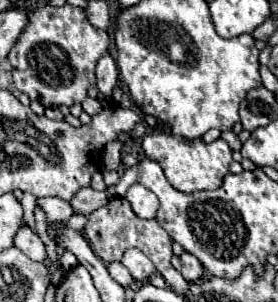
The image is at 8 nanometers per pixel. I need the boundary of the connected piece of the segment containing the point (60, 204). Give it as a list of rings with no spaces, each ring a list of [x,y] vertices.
[[[39,197],[37,205],[45,211],[47,223],[49,221],[65,221],[65,219],[69,219],[73,215],[71,205],[67,201],[63,201],[63,199],[57,199],[57,197]]]

